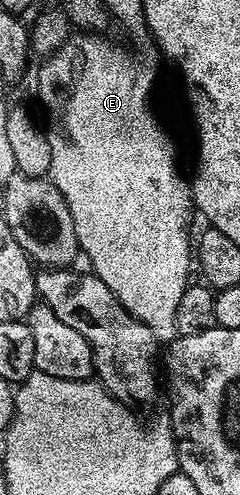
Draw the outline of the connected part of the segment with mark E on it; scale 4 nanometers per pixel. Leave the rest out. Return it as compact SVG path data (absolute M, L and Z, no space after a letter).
M81 32L81 46L77 46L77 54L73 54L73 46L67 46L64 43L62 44L65 47L65 50L62 50L61 47L50 55L49 59L46 59L46 62L43 66L39 67L37 70L37 78L40 81L39 84L39 94L41 96L41 102L45 105L45 110L49 113L49 126L47 122L47 133L49 136L49 143L51 144L51 168L48 172L48 177L52 182L57 185L59 188L59 192L63 196L63 200L67 200L67 204L69 205L69 211L71 212L71 216L73 217L73 223L75 224L75 232L77 233L77 245L83 251L84 257L85 254L89 257L89 262L91 265L92 273L96 274L101 278L103 283L107 284L107 288L114 293L114 296L118 298L119 304L123 306L135 318L135 320L141 321L143 324L147 326L157 338L158 343L168 344L173 341L174 338L178 337L177 329L175 328L175 308L179 308L179 296L183 296L183 292L185 291L185 287L190 285L191 278L189 278L189 258L191 262L191 242L189 246L189 210L194 209L193 204L193 195L190 191L190 188L186 185L182 185L182 179L180 176L180 172L176 172L173 174L173 171L179 168L179 162L173 159L173 155L175 155L175 148L173 148L169 142L166 142L165 134L160 133L156 122L153 120L153 116L149 114L148 106L146 105L146 89L149 86L150 78L153 78L153 69L154 69L154 54L152 47L146 46L140 40L134 41L133 46L133 58L128 58L127 55L124 54L121 50L116 50L115 47L112 46L109 42L104 42L104 37L94 36L89 32Z

